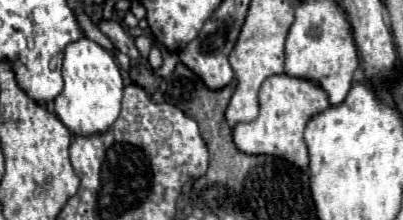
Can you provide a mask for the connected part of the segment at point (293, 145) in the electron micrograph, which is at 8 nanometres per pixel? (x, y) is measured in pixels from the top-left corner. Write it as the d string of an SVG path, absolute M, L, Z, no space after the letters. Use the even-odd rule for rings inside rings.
M285 72L273 74L261 84L259 104L261 110L255 120L241 122L233 128L235 146L245 154L273 154L287 158L289 162L305 170L309 164L309 154L307 154L307 144L303 140L303 130L311 116L315 116L317 112L329 106L325 90L309 78L289 76Z

